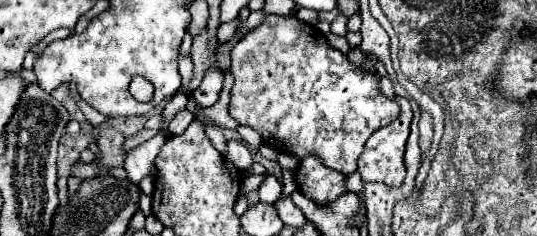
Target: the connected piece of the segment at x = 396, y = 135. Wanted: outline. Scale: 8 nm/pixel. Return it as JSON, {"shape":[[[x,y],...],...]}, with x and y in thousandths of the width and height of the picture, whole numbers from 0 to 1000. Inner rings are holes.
{"shape":[[[711,326],[706,352],[709,390],[724,411],[736,419],[747,453],[747,487],[721,538],[713,547],[702,547],[687,589],[683,589],[683,614],[672,648],[672,758],[676,775],[687,775],[687,767],[706,767],[706,775],[717,775],[717,784],[747,784],[750,775],[750,750],[754,750],[754,699],[750,699],[750,648],[754,648],[754,606],[758,606],[758,581],[762,581],[762,521],[765,521],[765,445],[758,419],[739,407],[734,394],[730,347],[723,326]]]}

